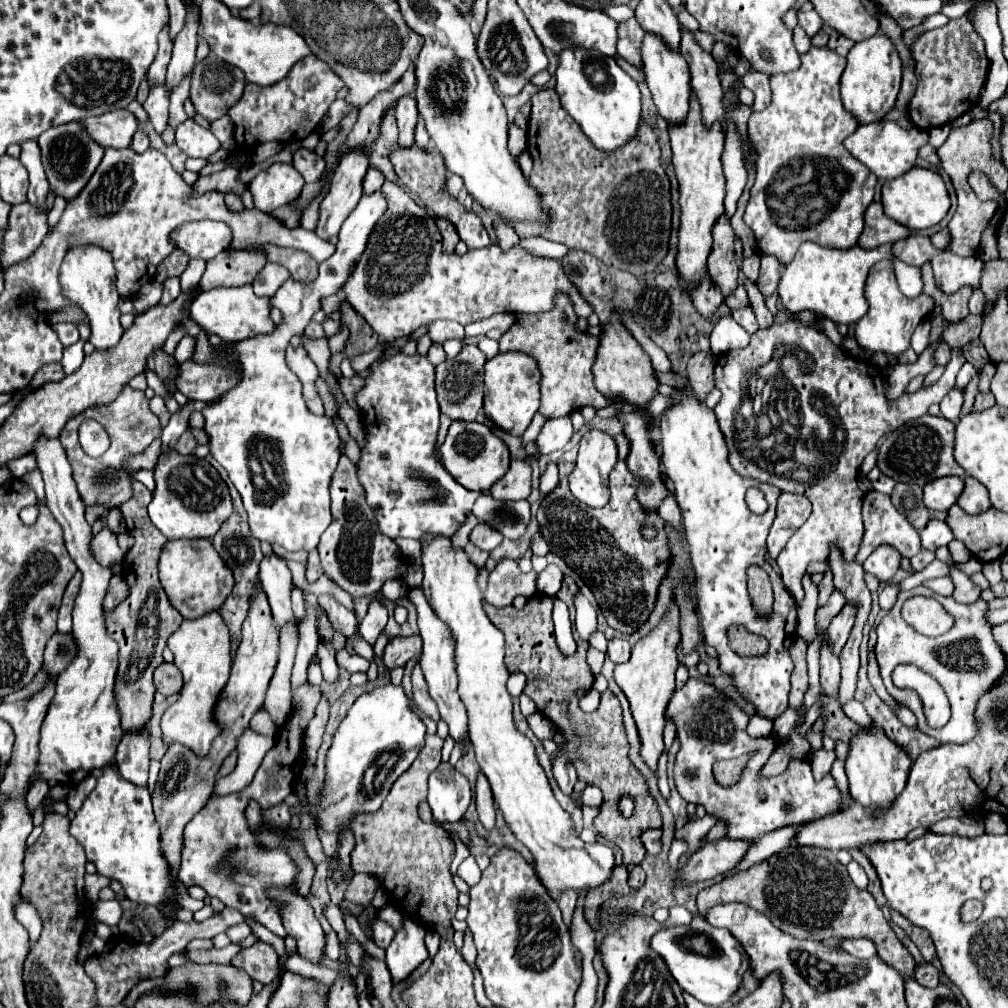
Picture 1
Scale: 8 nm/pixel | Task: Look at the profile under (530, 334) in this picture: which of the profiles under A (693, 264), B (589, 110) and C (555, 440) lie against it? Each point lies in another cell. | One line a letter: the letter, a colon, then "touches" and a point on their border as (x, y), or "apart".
A: apart
B: apart
C: touches (558, 417)

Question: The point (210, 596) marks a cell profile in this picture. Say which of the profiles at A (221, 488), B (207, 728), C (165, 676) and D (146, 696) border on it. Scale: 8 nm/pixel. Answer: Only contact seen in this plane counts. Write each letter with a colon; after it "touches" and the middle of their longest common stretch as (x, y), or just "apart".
A: touches (189, 538)
B: touches (201, 615)
C: apart
D: touches (162, 586)

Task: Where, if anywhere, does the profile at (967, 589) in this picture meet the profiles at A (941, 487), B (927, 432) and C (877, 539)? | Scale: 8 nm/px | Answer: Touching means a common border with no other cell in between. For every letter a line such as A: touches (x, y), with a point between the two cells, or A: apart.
A: apart
B: apart
C: apart

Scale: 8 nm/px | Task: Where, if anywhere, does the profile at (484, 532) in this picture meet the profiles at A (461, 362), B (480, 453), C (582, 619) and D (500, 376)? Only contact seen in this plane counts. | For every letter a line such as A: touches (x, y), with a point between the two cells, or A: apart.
A: apart
B: apart
C: apart
D: apart

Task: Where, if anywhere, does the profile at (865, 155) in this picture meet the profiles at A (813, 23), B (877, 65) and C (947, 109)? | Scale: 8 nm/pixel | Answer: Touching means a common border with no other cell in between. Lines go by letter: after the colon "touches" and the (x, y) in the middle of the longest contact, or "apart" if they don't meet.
A: apart
B: touches (871, 122)
C: touches (919, 127)

